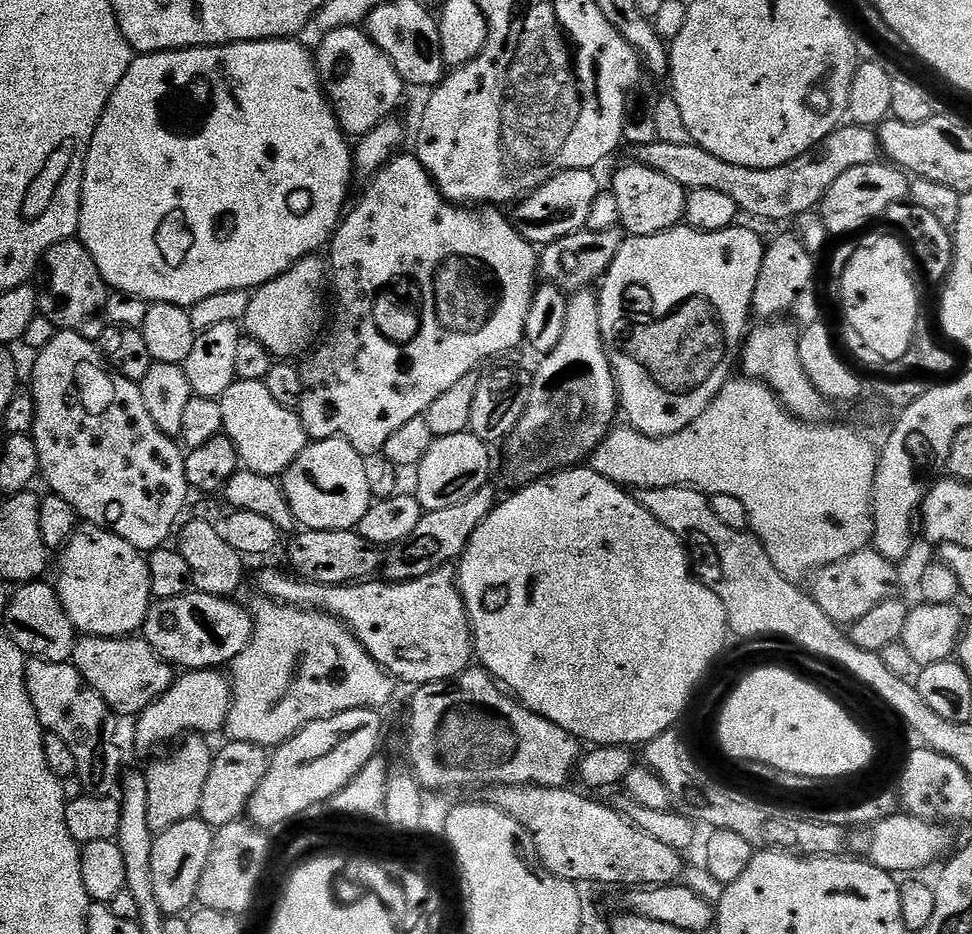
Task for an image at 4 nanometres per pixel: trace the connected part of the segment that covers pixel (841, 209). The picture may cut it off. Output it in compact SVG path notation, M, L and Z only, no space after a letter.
M877 162L866 166L854 166L854 170L846 170L846 174L842 174L842 178L838 178L838 182L834 182L834 186L830 186L830 190L826 190L818 211L822 222L826 222L826 230L829 234L833 237L844 236L847 232L856 232L859 228L866 227L871 220L877 219L879 221L888 206L900 201L907 201L909 199L909 185L909 177L891 163Z

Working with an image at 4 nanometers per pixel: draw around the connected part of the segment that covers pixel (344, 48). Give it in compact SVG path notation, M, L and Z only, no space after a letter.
M359 27L339 28L319 38L314 59L320 87L345 133L352 138L365 136L395 113L392 111L399 106L406 91L404 79L394 70L394 62L390 62L388 55Z

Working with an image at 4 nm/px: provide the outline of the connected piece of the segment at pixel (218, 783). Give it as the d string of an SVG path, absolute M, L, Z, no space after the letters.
M237 740L225 743L221 752L212 757L210 775L206 777L206 787L202 789L199 819L205 820L213 830L226 826L230 822L241 819L248 811L248 804L254 798L254 790L266 778L266 770L270 759L269 749Z

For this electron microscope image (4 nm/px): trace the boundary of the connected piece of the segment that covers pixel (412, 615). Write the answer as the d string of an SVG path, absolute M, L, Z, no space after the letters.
M270 566L256 576L256 584L263 597L279 604L294 604L298 608L309 607L326 612L341 620L362 642L389 677L397 676L411 686L433 684L439 680L454 680L473 663L472 627L468 621L468 608L460 593L460 585L451 567L445 566L422 578L407 580L401 584L391 582L353 582L351 584L313 584L291 571Z

